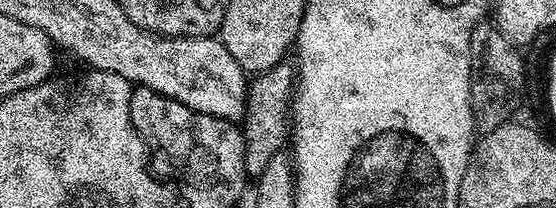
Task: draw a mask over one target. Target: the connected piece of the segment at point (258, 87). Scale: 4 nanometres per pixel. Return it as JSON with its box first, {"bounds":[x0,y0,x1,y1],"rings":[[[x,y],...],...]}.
{"bounds":[244,63,296,175],"rings":[[[281,63],[272,66],[270,70],[265,70],[257,74],[249,82],[246,90],[246,115],[244,118],[244,140],[246,143],[246,172],[250,175],[257,175],[268,167],[268,163],[274,157],[283,152],[282,144],[287,144],[292,133],[292,90],[296,85],[296,69],[293,64]]]}

